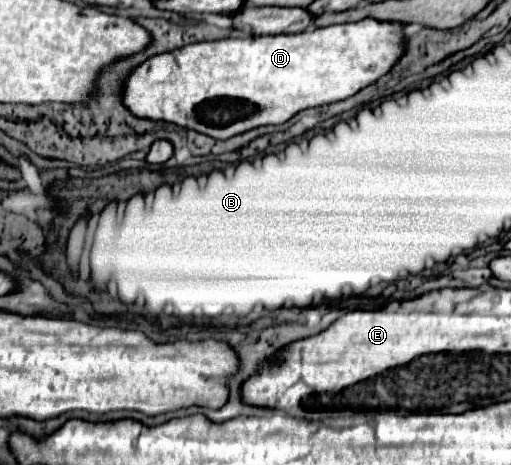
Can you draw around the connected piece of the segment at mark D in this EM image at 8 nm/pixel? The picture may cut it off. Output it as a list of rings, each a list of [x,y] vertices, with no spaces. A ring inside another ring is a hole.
[[[376,19],[277,35],[256,36],[245,27],[242,33],[250,35],[246,39],[226,37],[218,41],[202,41],[148,57],[126,77],[122,103],[138,119],[176,123],[214,139],[230,139],[262,125],[282,125],[304,109],[342,101],[374,83],[386,75],[398,61],[398,55],[402,55],[402,29],[404,27],[394,23],[378,23]]]

